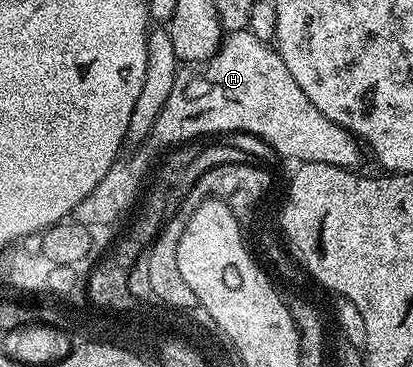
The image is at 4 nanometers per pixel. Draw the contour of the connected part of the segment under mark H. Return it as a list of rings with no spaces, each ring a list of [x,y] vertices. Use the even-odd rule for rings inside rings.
[[[250,30],[245,32],[232,32],[224,35],[223,43],[219,45],[218,52],[202,66],[180,75],[175,81],[173,91],[161,106],[161,114],[157,114],[157,122],[153,126],[149,137],[149,144],[155,148],[174,149],[174,144],[183,144],[186,140],[195,140],[198,136],[207,136],[210,132],[246,132],[249,135],[259,136],[272,151],[279,156],[288,156],[294,162],[305,164],[328,164],[348,170],[356,167],[359,160],[361,144],[357,137],[337,126],[309,98],[305,98],[305,90],[293,82],[293,74],[285,70],[285,62],[278,51],[270,43],[259,40]]]

